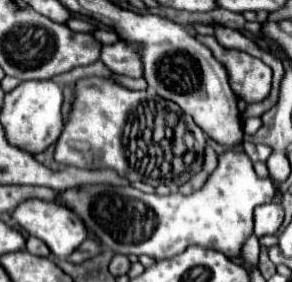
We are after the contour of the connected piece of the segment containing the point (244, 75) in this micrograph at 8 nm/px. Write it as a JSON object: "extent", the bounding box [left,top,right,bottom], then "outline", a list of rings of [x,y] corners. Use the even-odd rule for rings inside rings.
{"extent":[196,34,272,104],"outline":[[[196,34],[196,38],[210,48],[218,62],[224,64],[230,88],[240,100],[244,100],[246,104],[254,104],[268,98],[272,88],[272,70],[262,60],[242,50],[222,48],[214,36]]]}

